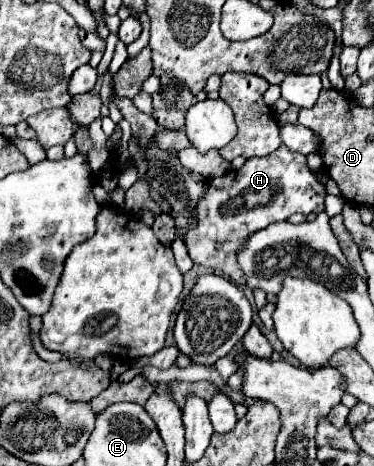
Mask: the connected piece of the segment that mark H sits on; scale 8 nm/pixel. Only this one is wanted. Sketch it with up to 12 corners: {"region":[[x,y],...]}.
{"region":[[283,145],[211,179],[181,239],[197,265],[245,279],[253,231],[325,209],[307,157]]}

